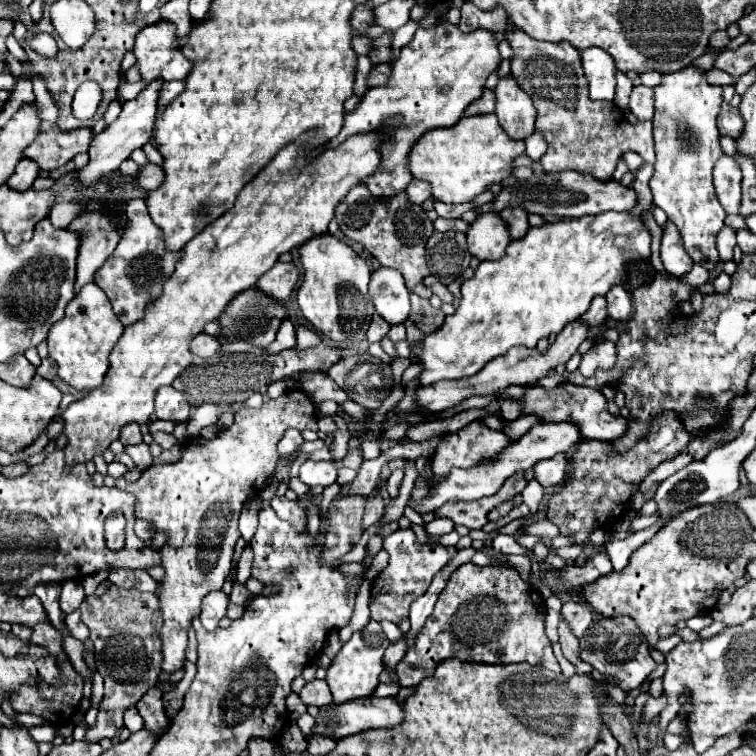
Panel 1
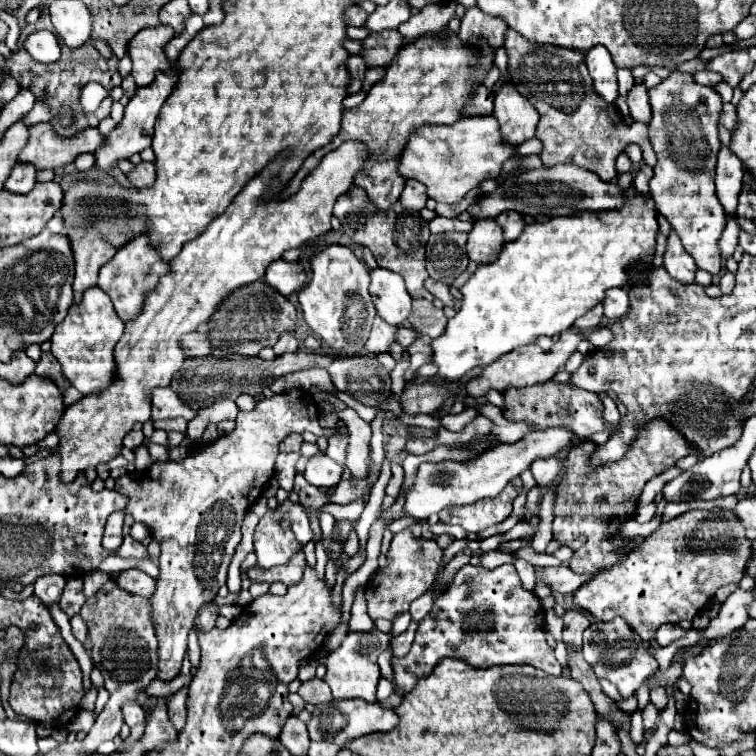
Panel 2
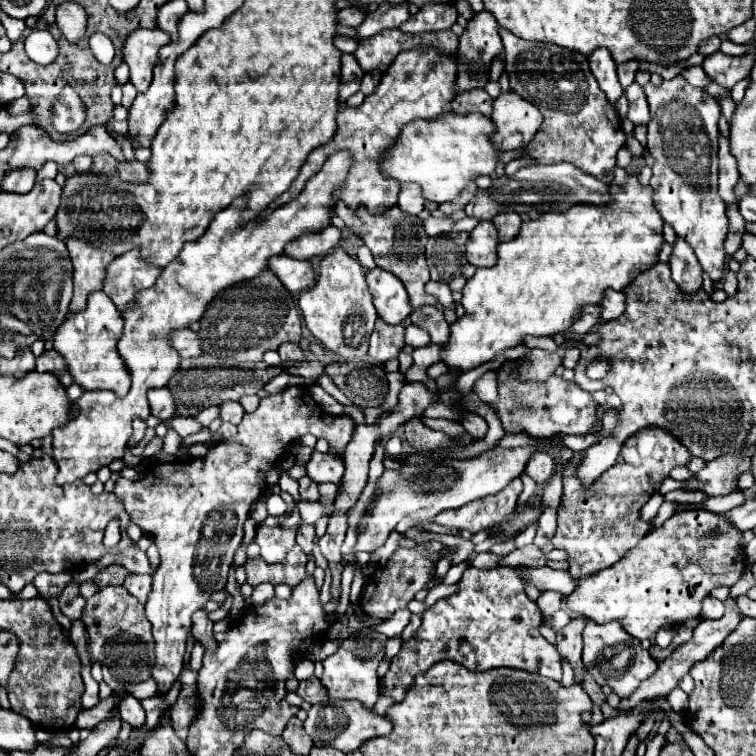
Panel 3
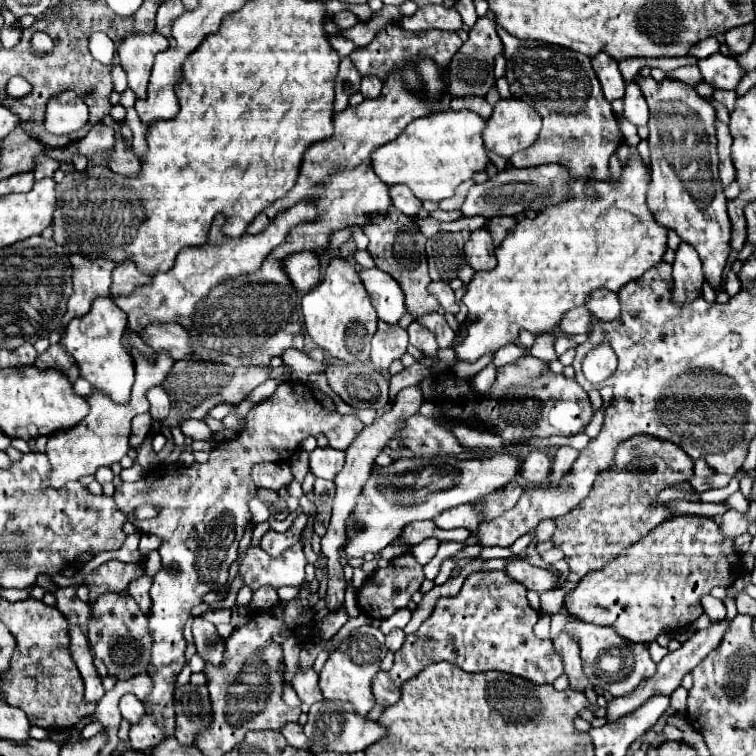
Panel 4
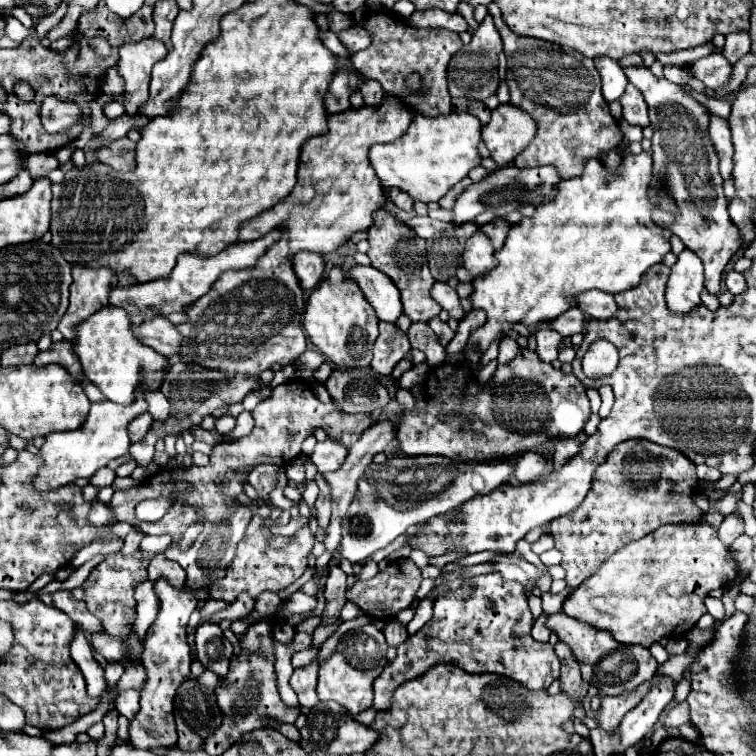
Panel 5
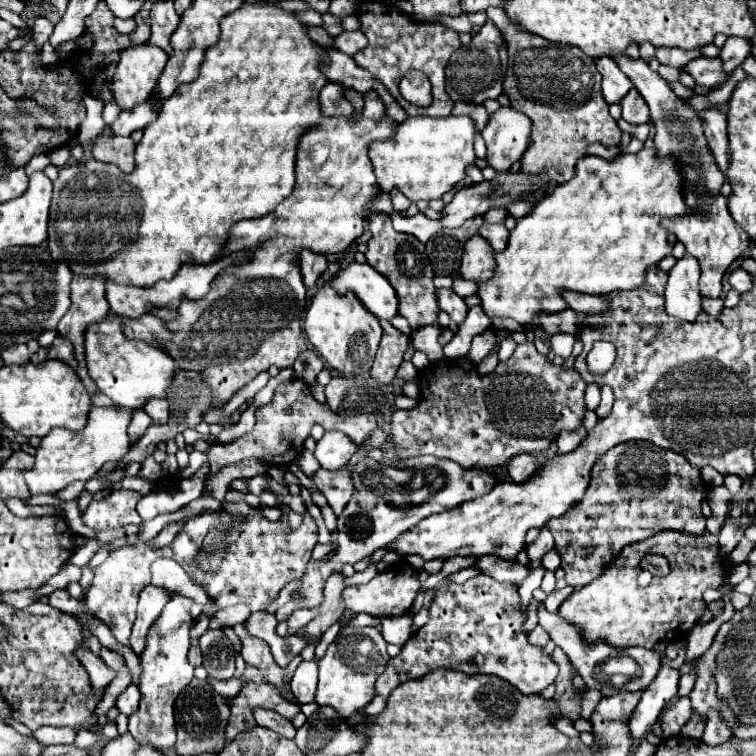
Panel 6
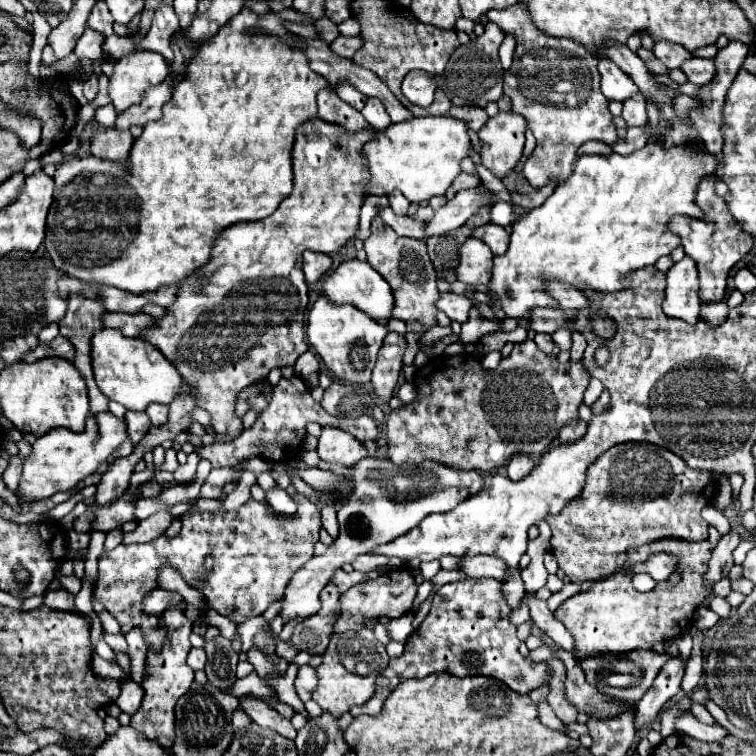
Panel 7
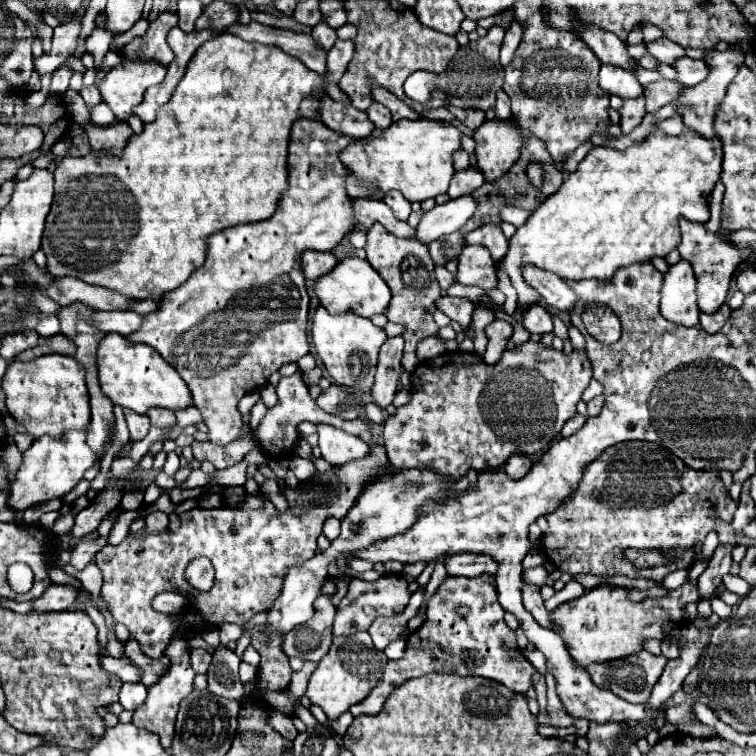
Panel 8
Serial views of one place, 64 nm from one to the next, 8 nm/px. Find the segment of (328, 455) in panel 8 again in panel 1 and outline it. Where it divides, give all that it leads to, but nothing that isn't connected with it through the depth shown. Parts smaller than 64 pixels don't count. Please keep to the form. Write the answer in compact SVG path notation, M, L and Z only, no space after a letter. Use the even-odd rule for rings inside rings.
M306 460L300 466L300 476L298 478L308 486L324 486L326 488L336 480L336 468L332 466L332 462Z

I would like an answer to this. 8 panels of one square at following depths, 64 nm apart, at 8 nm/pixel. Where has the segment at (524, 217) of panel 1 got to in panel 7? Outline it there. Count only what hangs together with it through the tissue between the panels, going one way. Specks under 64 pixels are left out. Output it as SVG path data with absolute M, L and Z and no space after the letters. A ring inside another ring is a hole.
M484 224L484 226L478 226L474 228L474 238L480 238L482 242L486 242L494 254L504 254L506 248L508 248L508 232L498 226L498 224Z

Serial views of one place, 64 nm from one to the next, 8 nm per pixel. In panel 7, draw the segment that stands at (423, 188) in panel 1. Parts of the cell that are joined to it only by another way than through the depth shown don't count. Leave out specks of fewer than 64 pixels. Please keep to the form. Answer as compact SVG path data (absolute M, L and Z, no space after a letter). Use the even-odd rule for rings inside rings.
M390 192L390 194L388 194L388 200L390 200L390 208L392 208L396 214L406 214L408 208L410 208L410 202L404 200L404 196L400 196L400 192Z

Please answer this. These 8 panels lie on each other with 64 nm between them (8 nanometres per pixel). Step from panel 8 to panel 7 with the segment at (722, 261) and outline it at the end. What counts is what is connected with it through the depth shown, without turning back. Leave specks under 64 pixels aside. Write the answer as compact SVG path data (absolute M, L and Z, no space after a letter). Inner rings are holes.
M716 192L712 194L700 194L698 206L702 206L702 210L706 214L716 214L716 216L706 216L706 218L672 218L668 222L668 228L672 232L676 232L682 240L684 252L694 258L694 262L698 264L698 276L700 276L700 298L702 302L710 302L710 300L724 300L724 290L726 290L726 278L730 268L742 260L750 248L752 248L752 236L748 236L740 224L736 224L736 220L732 220L724 200L720 196L716 196Z

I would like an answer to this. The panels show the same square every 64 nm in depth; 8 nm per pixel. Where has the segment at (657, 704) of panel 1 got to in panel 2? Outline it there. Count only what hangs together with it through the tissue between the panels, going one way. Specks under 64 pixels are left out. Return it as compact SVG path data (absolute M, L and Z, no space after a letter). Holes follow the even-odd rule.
M648 702L648 706L644 708L644 712L642 712L642 714L644 714L644 730L654 730L660 710L658 710L652 702Z

